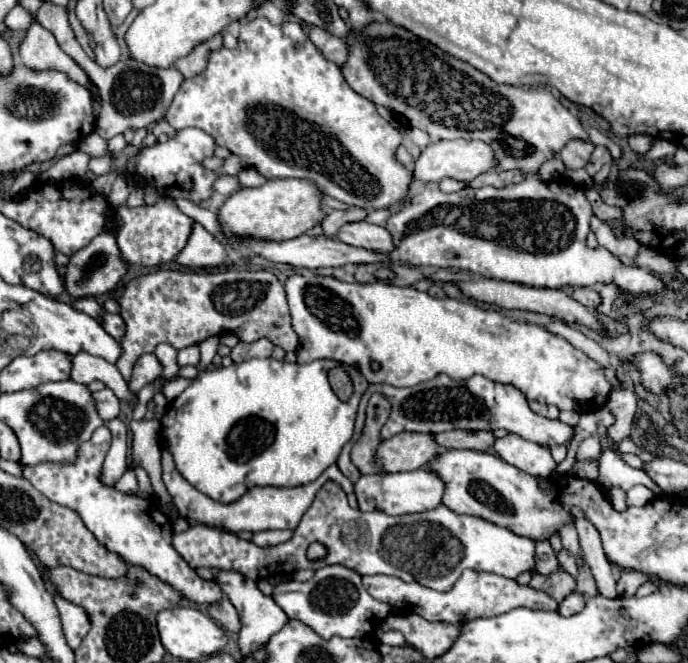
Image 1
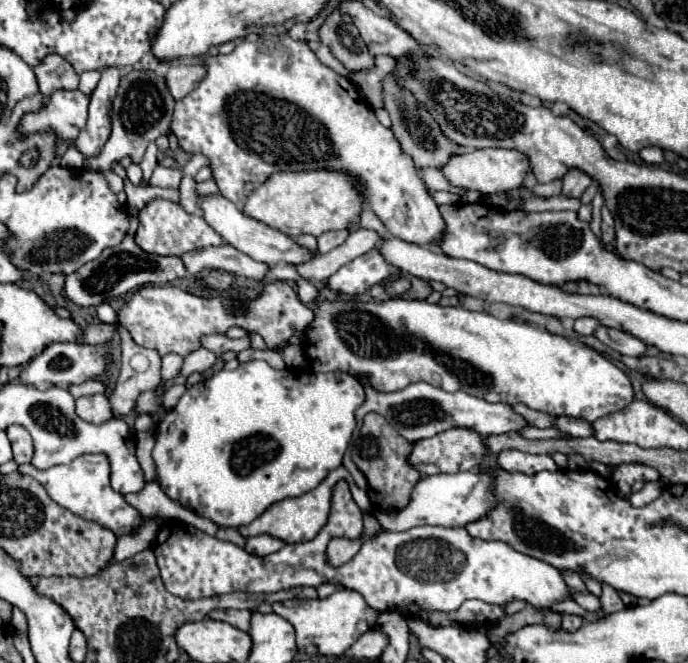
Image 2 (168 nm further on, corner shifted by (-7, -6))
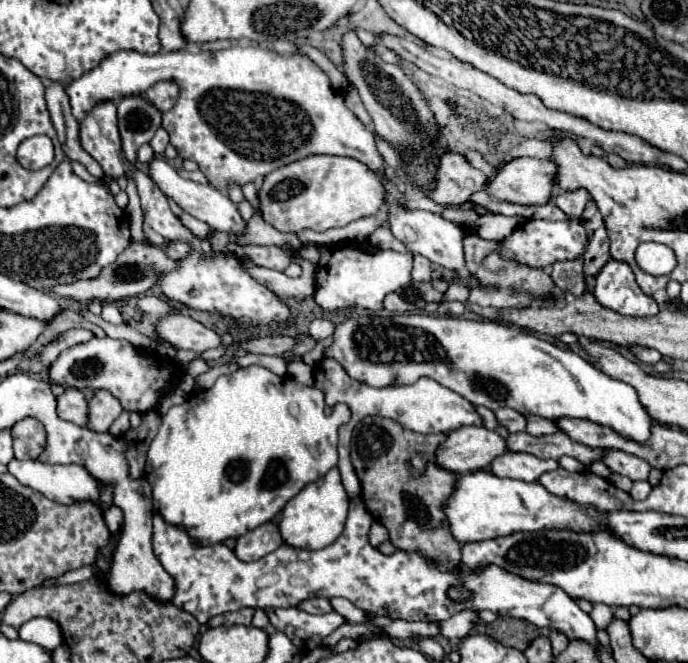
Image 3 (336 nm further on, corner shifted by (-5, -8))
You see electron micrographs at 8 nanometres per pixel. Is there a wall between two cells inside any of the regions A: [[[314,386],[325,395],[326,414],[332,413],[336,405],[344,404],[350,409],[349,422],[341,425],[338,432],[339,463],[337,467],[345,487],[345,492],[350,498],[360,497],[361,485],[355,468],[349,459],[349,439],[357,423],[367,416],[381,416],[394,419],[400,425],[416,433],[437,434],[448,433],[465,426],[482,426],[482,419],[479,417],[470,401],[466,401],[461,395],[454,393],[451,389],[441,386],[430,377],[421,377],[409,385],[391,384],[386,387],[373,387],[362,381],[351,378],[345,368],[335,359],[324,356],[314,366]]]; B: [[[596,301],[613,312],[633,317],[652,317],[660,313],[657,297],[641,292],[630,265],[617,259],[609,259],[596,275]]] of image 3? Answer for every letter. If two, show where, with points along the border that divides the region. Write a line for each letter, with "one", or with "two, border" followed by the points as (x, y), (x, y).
A: one
B: one

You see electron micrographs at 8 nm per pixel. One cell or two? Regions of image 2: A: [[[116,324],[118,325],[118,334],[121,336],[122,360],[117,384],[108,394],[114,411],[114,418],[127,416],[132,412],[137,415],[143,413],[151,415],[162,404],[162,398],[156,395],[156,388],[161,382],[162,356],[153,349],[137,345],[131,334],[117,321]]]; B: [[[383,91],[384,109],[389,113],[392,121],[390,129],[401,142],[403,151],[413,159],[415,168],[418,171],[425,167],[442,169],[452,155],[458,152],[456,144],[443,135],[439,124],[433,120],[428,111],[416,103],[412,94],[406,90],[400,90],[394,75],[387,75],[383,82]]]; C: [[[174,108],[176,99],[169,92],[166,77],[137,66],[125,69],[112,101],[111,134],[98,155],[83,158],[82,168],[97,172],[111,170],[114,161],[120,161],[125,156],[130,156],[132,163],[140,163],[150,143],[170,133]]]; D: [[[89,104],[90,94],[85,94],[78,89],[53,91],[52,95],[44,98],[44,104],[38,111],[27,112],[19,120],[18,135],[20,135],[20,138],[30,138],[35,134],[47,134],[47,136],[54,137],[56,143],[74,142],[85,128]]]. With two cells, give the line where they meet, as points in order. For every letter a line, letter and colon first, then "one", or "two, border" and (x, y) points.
A: two, border (155, 390), (146, 390), (138, 397), (135, 411)
B: one
C: one
D: one

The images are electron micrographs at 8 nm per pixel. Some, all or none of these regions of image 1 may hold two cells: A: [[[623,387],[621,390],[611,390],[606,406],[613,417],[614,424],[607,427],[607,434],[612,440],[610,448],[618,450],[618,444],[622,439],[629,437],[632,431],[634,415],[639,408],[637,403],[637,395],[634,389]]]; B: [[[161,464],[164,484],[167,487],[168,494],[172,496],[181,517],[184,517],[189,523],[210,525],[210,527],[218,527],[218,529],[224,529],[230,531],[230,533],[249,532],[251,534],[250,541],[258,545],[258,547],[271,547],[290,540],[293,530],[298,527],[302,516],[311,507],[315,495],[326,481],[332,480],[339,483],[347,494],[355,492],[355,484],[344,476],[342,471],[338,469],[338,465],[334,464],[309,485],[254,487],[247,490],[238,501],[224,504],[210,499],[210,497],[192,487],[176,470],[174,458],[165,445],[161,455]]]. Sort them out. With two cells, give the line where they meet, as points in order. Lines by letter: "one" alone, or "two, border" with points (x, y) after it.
A: one
B: two, border (292, 530), (267, 529), (258, 530), (251, 534)

